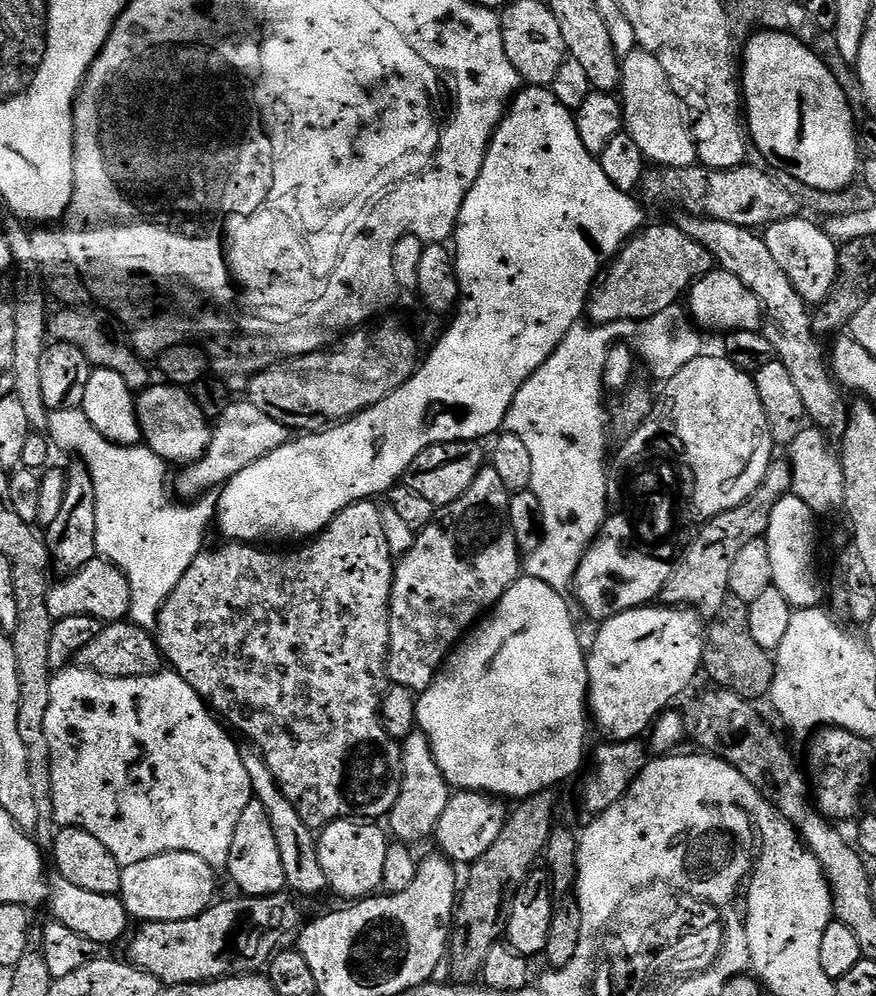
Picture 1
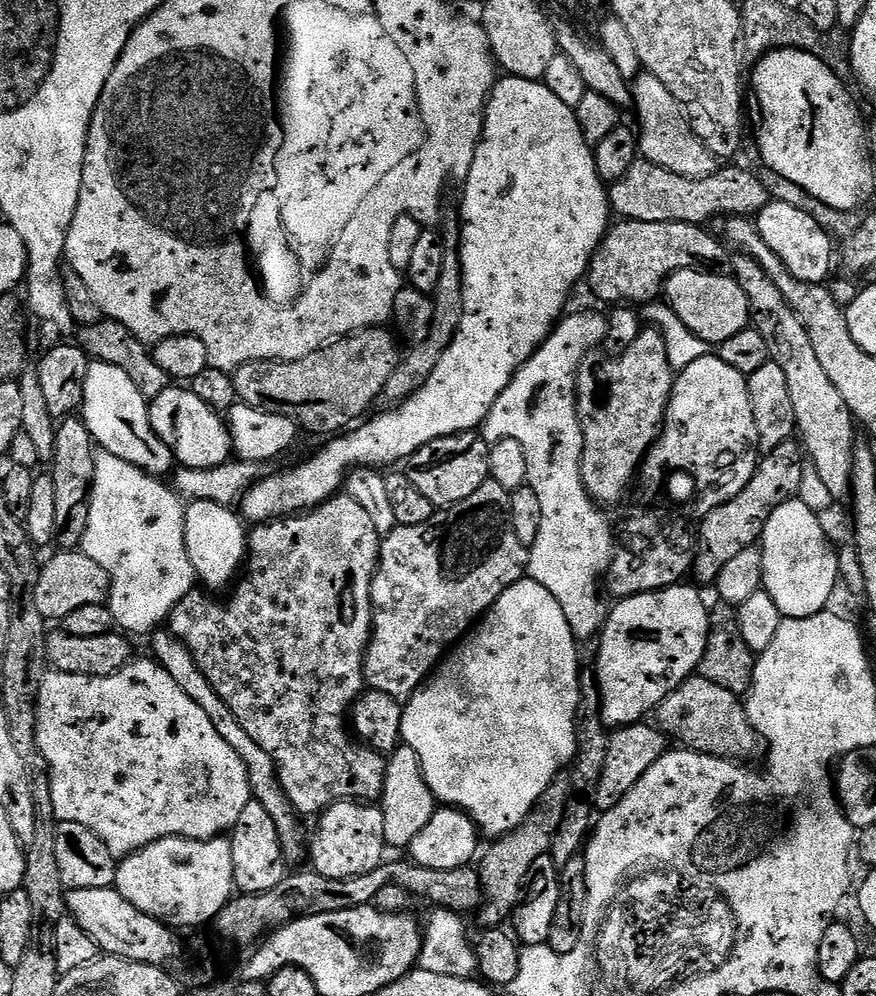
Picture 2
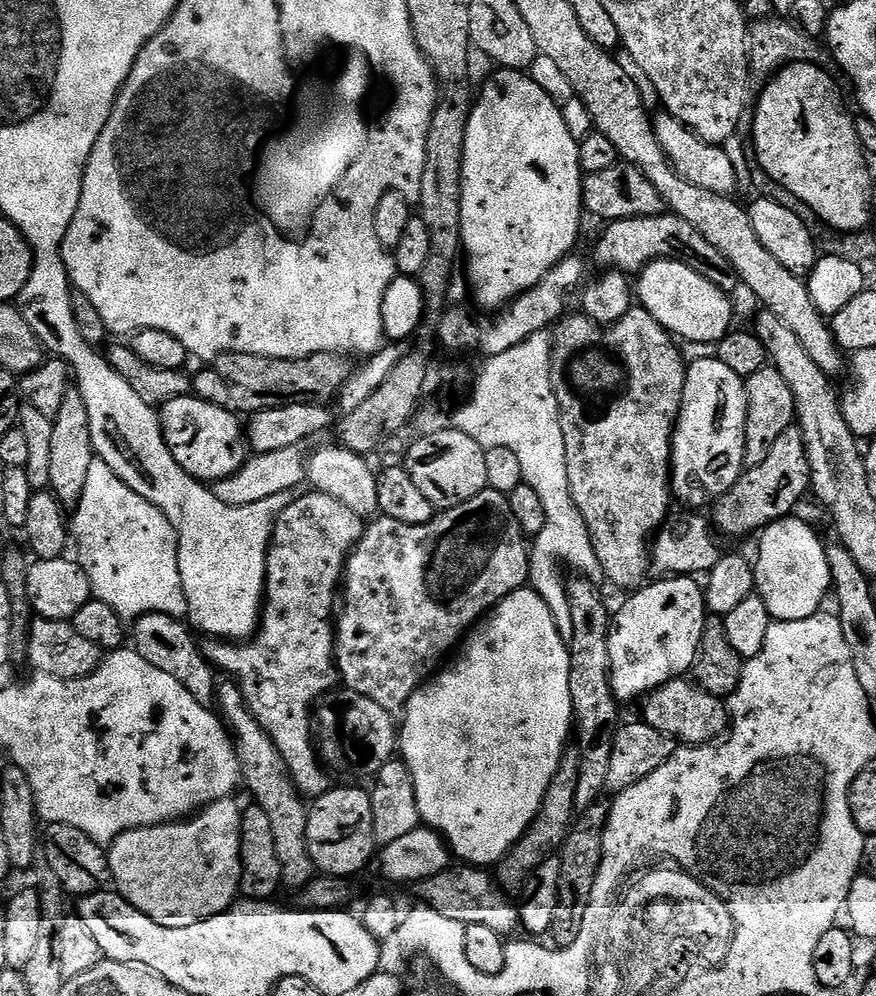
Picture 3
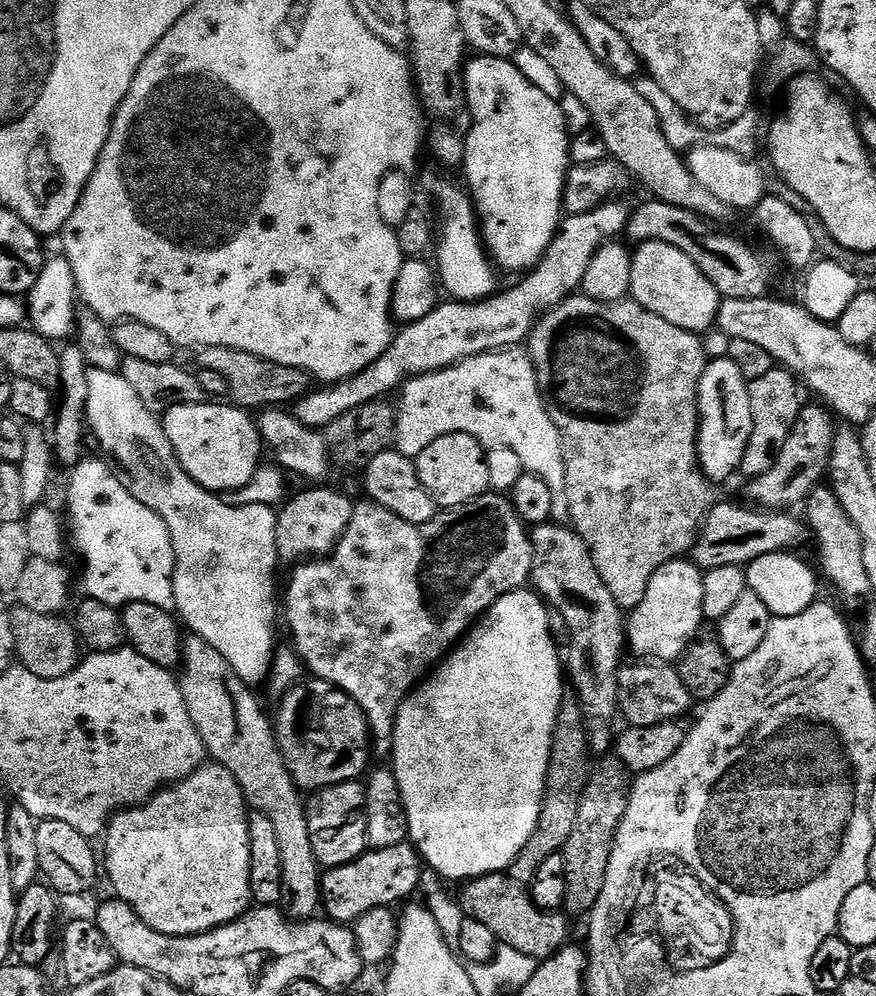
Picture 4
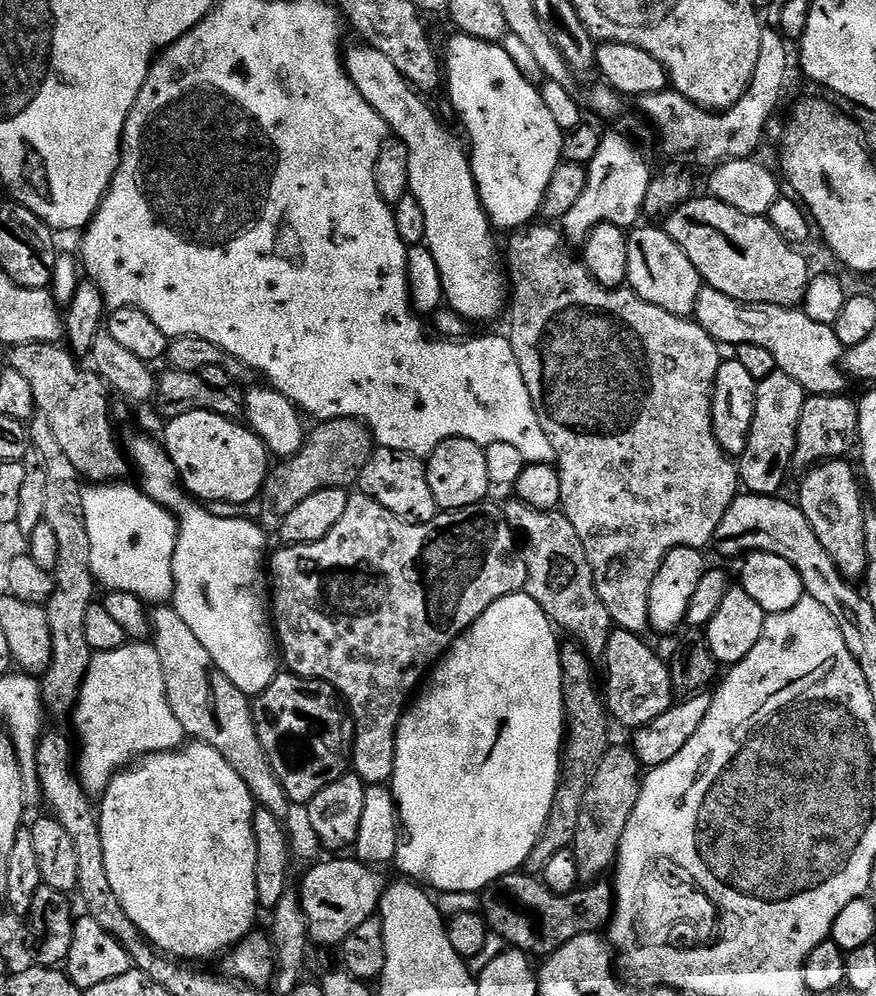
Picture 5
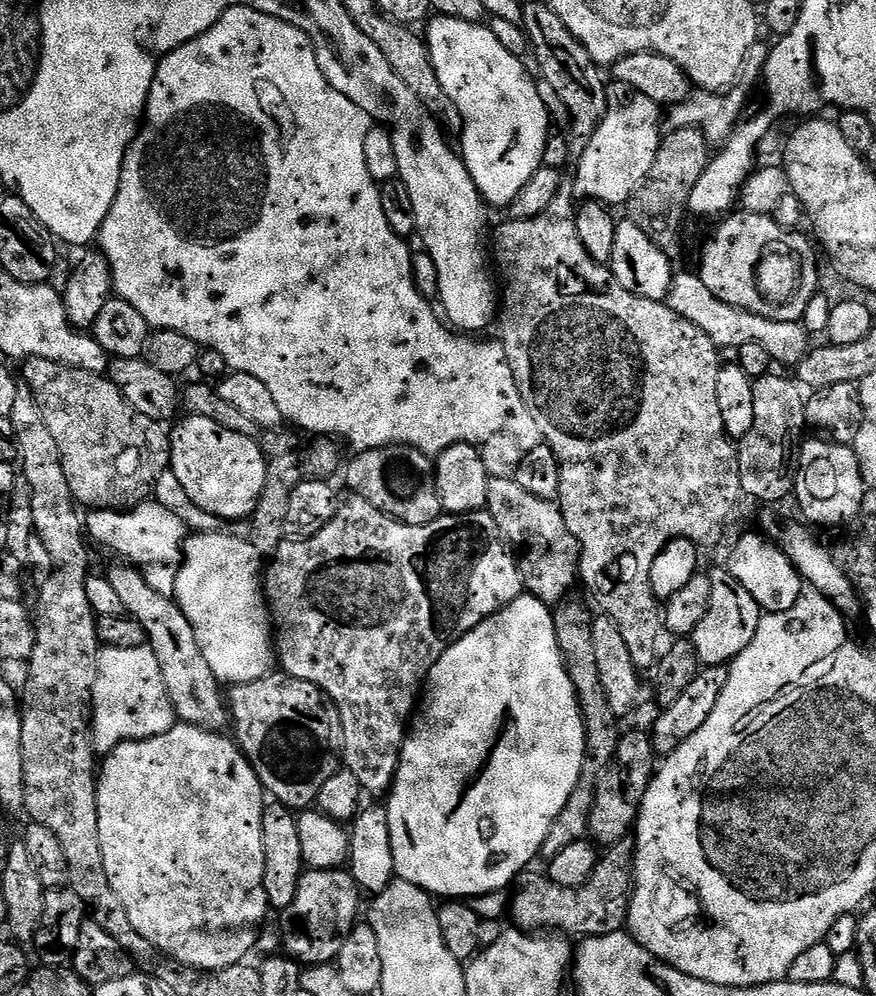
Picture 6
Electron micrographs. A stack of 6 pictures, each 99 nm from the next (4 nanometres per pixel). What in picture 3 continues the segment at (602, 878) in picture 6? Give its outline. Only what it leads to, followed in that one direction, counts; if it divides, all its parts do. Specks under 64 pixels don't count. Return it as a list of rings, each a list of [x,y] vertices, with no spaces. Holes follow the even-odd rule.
[[[449,866],[444,871],[434,874],[430,878],[421,880],[415,885],[419,903],[438,910],[445,918],[454,918],[456,924],[486,926],[490,930],[498,930],[498,934],[508,938],[512,931],[520,928],[520,910],[507,891],[498,883],[497,877],[491,871],[480,866]]]

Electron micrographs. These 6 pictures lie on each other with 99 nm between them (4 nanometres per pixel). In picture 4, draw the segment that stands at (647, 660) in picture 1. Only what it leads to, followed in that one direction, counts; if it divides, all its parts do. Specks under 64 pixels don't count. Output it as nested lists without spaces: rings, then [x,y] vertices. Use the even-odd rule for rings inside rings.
[[[681,558],[666,562],[656,571],[654,578],[650,578],[650,586],[646,586],[646,598],[638,602],[638,606],[631,609],[626,620],[626,644],[631,655],[636,658],[647,658],[652,662],[676,662],[684,655],[688,644],[694,639],[702,625],[705,623],[702,610],[702,586],[704,585],[704,572],[692,563],[691,559]]]

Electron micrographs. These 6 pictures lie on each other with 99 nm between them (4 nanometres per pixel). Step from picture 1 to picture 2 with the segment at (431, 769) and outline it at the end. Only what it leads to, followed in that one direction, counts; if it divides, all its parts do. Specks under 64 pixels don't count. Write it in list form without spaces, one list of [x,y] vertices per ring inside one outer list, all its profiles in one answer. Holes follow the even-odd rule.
[[[406,746],[395,748],[384,766],[384,792],[378,801],[384,823],[384,842],[389,849],[409,849],[414,838],[422,832],[426,822],[434,818],[438,801],[422,774],[418,754]]]

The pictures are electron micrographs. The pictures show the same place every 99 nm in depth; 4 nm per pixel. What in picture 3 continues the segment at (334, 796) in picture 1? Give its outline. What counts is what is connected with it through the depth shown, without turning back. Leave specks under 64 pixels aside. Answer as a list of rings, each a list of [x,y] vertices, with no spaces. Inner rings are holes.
[[[308,490],[305,496],[297,495],[296,501],[282,510],[272,531],[272,543],[268,546],[268,573],[264,579],[262,619],[258,631],[247,642],[212,638],[202,648],[213,669],[220,671],[221,668],[228,675],[225,677],[231,678],[239,688],[254,718],[282,754],[296,788],[305,798],[318,797],[330,787],[328,776],[312,745],[314,705],[338,684],[334,624],[328,619],[332,616],[332,607],[338,604],[338,589],[344,578],[348,557],[352,555],[356,543],[364,537],[365,527],[365,517],[354,514],[350,506],[342,506],[342,502],[338,502],[338,498],[330,498],[330,494]]]

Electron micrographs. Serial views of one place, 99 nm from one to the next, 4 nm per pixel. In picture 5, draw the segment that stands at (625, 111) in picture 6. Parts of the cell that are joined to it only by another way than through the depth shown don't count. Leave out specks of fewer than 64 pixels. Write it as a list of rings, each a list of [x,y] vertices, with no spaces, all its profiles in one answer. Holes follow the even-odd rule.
[[[612,132],[601,139],[594,158],[586,165],[588,177],[586,188],[578,197],[578,202],[562,221],[564,239],[569,245],[583,245],[584,239],[594,230],[594,226],[613,224],[631,230],[641,223],[644,216],[646,190],[650,190],[654,179],[653,169],[648,169],[648,160],[624,136]]]

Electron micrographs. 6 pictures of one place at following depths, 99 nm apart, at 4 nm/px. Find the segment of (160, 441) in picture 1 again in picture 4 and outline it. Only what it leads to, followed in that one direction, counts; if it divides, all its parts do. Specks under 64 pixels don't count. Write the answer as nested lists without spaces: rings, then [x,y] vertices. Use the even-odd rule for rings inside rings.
[[[205,402],[174,406],[169,412],[163,413],[162,423],[166,430],[166,438],[170,438],[170,446],[174,446],[174,454],[178,462],[182,462],[186,474],[190,474],[190,478],[194,478],[194,482],[198,482],[198,486],[202,486],[208,492],[231,494],[246,487],[254,478],[256,469],[262,464],[260,430],[257,421],[248,416],[251,415],[245,409],[237,408],[231,402]]]

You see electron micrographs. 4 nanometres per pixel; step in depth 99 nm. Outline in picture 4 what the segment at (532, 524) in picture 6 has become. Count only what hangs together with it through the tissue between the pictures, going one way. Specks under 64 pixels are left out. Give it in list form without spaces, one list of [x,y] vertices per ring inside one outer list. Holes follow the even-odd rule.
[[[549,522],[546,524],[535,525],[531,529],[530,535],[532,537],[532,578],[530,581],[531,587],[535,589],[537,593],[546,601],[547,607],[554,610],[555,615],[561,616],[566,622],[568,627],[567,639],[572,640],[572,645],[568,648],[568,656],[566,652],[566,672],[570,677],[571,689],[576,693],[576,700],[579,701],[582,706],[582,716],[586,722],[586,734],[588,735],[588,746],[593,753],[597,752],[597,757],[603,758],[613,751],[614,748],[614,731],[612,727],[615,726],[616,720],[618,724],[618,713],[620,710],[620,703],[618,702],[618,674],[622,667],[622,661],[626,656],[626,612],[618,606],[618,602],[614,602],[614,594],[610,594],[610,590],[606,590],[606,582],[602,582],[602,578],[598,574],[598,570],[594,566],[594,558],[592,557],[592,551],[586,546],[586,542],[583,540],[576,529],[571,526],[565,526],[560,522]]]

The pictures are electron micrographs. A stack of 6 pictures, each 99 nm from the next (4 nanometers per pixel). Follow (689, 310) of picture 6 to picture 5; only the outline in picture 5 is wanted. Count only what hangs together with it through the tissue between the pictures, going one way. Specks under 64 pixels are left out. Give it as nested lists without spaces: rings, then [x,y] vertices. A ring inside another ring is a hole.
[[[707,286],[701,287],[694,313],[696,323],[716,340],[717,344],[753,343],[773,355],[779,371],[790,374],[794,382],[804,387],[805,393],[814,396],[839,396],[850,384],[842,364],[846,351],[838,342],[835,327],[814,322],[799,307],[784,308],[775,304],[743,304],[724,293]]]

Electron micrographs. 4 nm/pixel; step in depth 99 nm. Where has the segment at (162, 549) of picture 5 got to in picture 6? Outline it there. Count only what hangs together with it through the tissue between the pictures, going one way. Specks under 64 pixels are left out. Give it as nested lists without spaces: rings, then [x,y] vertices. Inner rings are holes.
[[[145,502],[126,512],[111,512],[105,508],[92,510],[86,516],[86,532],[93,541],[117,552],[121,561],[143,570],[146,582],[158,590],[158,594],[176,595],[176,579],[180,573],[180,561],[184,555],[184,520],[171,512],[164,504]]]

